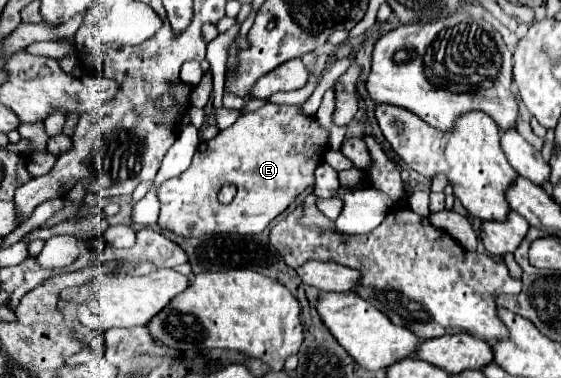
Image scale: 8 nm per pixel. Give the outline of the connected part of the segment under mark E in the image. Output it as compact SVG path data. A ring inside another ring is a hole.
M266 104L250 114L240 116L230 128L220 131L220 134L210 142L200 142L192 164L178 178L170 178L160 184L156 196L160 200L160 218L158 226L168 228L180 236L200 236L200 234L258 234L262 232L278 214L282 214L288 204L314 184L314 170L322 160L326 150L328 132L318 126L314 116L300 114L300 106L278 106ZM222 186L236 186L236 196L230 204L222 204L218 200L218 192Z

